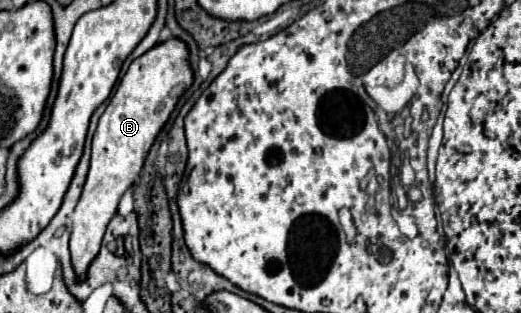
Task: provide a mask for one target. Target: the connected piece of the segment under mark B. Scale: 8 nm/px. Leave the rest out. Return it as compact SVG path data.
M168 38L138 56L122 76L110 104L98 120L92 138L92 158L88 178L74 210L70 236L72 266L78 276L84 276L88 264L100 250L100 242L110 218L116 214L122 194L136 182L144 160L158 132L168 122L178 98L190 88L194 72L190 68L188 46L180 38Z

